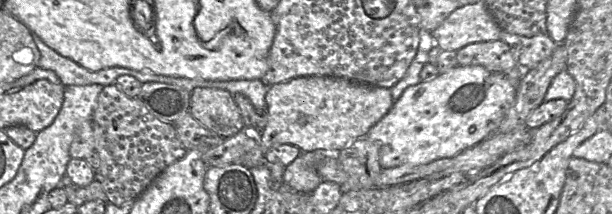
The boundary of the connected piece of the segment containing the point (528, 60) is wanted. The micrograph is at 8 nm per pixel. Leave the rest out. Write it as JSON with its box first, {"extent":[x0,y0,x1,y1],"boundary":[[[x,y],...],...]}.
{"extent":[500,30,558,71],"boundary":[[[503,30],[500,40],[509,45],[513,51],[514,58],[524,71],[530,71],[550,57],[558,45],[547,34],[525,37]]]}

